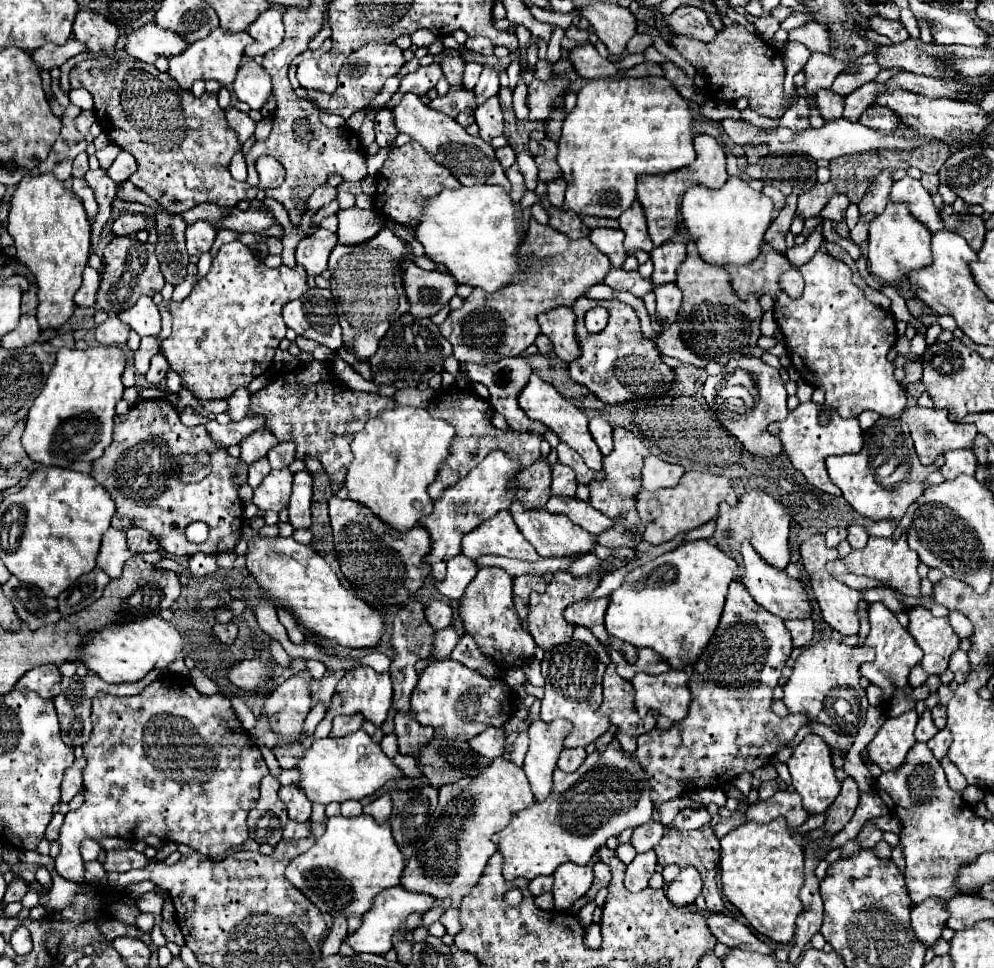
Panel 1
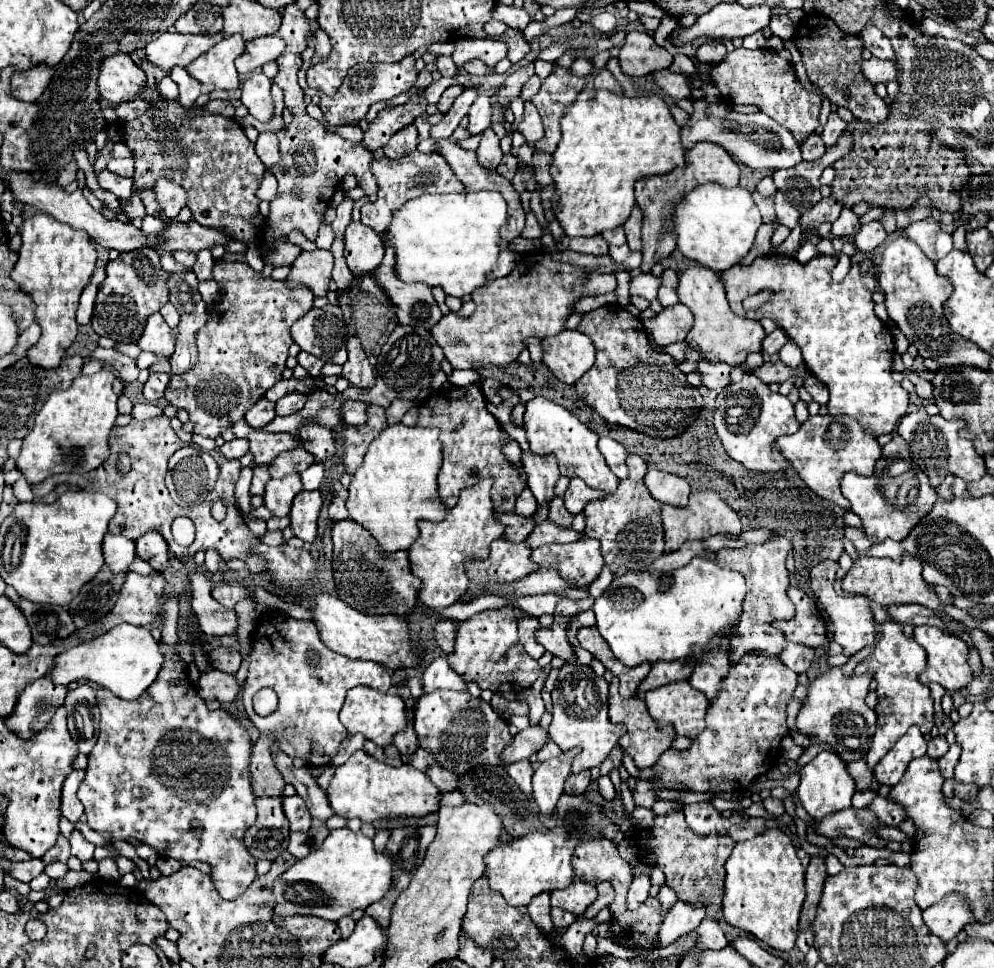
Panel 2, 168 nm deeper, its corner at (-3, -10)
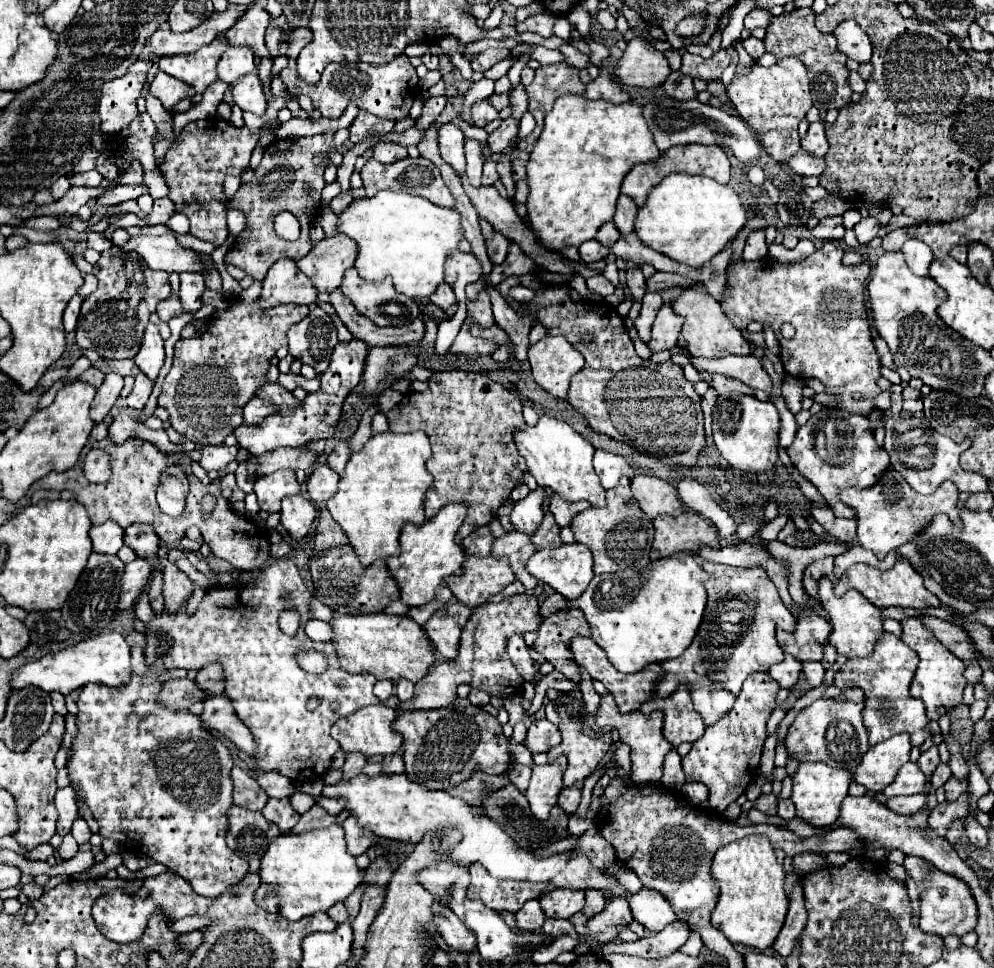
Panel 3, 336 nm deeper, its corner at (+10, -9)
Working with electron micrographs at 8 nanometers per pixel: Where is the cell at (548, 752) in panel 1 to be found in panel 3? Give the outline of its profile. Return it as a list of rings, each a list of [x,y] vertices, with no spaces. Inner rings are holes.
[[[560,756],[552,764],[534,766],[530,786],[526,798],[530,802],[530,810],[538,820],[548,820],[552,806],[558,802],[558,794],[564,788],[562,774],[566,770],[566,758]]]

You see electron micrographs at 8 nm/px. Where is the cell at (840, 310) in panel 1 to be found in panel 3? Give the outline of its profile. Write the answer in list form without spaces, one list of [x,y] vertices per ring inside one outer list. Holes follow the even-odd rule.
[[[824,242],[820,252],[810,254],[802,262],[782,264],[770,256],[754,260],[754,262],[742,260],[734,264],[732,268],[728,268],[728,286],[724,292],[722,310],[738,330],[746,330],[746,326],[754,320],[770,324],[780,342],[780,360],[784,364],[786,374],[794,378],[802,378],[802,380],[816,378],[824,382],[826,388],[840,388],[842,394],[838,396],[838,402],[840,402],[838,408],[868,416],[872,410],[876,410],[874,398],[880,394],[880,388],[876,386],[876,380],[880,378],[880,356],[872,342],[868,314],[864,306],[864,290],[866,290],[866,282],[872,268],[868,262],[846,266],[842,262],[844,252],[846,250],[842,246],[836,246],[834,242]],[[784,322],[790,322],[796,328],[796,336],[792,340],[786,340],[780,334],[780,326]],[[854,392],[860,392],[862,400],[854,400],[852,398]]]

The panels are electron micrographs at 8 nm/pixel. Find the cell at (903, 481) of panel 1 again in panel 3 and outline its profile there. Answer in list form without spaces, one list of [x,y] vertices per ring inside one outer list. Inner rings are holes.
[[[888,470],[882,480],[872,488],[846,488],[840,494],[842,502],[852,506],[856,510],[856,522],[858,522],[858,542],[862,548],[872,550],[878,560],[884,560],[890,550],[896,550],[898,546],[910,542],[936,514],[946,514],[952,518],[952,522],[960,524],[960,506],[958,506],[958,490],[952,482],[944,482],[934,494],[922,496],[914,492],[904,478],[896,470]]]

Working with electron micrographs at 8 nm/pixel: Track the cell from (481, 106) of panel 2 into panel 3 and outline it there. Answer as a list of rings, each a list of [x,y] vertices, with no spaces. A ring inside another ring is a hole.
[[[446,124],[438,130],[438,146],[440,156],[446,164],[454,168],[458,176],[464,174],[466,162],[464,162],[464,134],[456,124]]]

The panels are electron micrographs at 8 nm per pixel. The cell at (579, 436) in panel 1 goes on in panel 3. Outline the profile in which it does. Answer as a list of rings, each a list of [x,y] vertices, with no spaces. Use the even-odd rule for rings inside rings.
[[[540,416],[536,426],[518,430],[514,434],[514,442],[520,456],[528,462],[528,470],[536,478],[538,486],[552,488],[556,494],[560,494],[568,502],[588,500],[592,506],[598,506],[598,508],[606,506],[604,490],[592,466],[594,448],[578,432],[574,432],[564,420]]]

